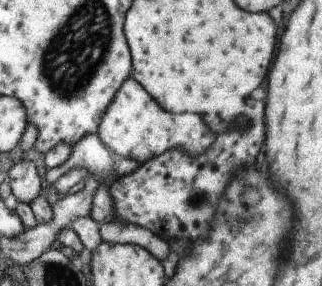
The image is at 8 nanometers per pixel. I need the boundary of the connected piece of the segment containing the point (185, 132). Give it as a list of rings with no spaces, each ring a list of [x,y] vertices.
[[[131,76],[122,82],[122,86],[112,96],[100,119],[97,132],[104,146],[108,146],[120,158],[130,158],[139,165],[143,161],[160,156],[160,153],[167,152],[170,148],[182,148],[184,154],[198,156],[206,152],[206,148],[214,140],[212,132],[200,122],[198,116],[168,114],[160,110],[160,106],[152,102],[152,97],[148,96],[146,90]]]

